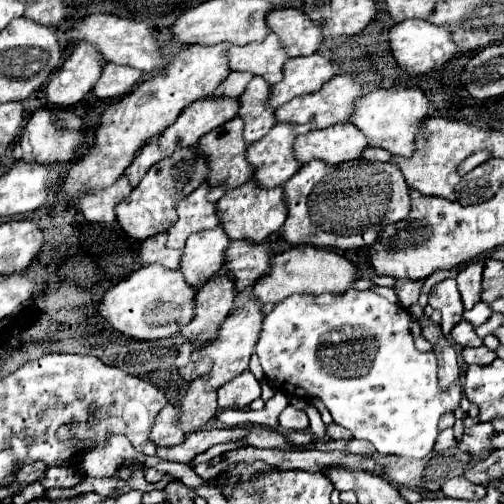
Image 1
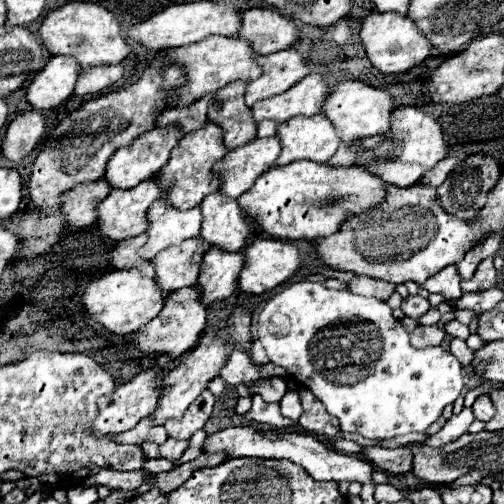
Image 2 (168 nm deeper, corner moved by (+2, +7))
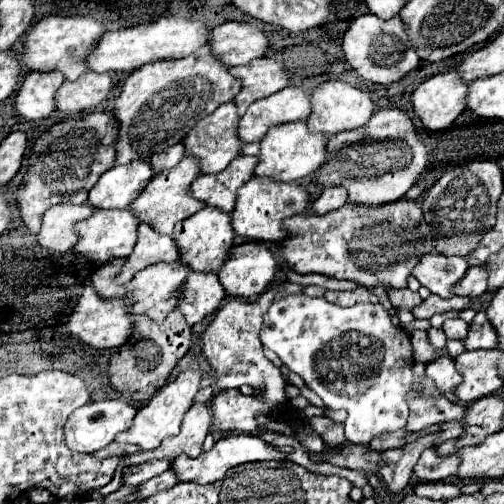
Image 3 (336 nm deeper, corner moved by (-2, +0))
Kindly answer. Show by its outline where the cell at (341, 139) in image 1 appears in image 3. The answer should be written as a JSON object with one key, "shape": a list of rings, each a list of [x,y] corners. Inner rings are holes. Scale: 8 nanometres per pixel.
{"shape":[[[304,121],[270,127],[268,133],[264,135],[264,139],[260,141],[258,165],[256,165],[254,175],[278,179],[280,183],[292,183],[292,181],[298,181],[306,175],[312,175],[326,161],[326,141],[328,141],[326,135],[310,133]]]}

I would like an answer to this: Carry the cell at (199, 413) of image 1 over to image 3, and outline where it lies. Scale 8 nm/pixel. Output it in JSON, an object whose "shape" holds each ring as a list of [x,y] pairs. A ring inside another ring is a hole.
{"shape":[[[206,403],[192,405],[182,419],[182,429],[178,435],[164,439],[158,449],[127,455],[125,458],[126,467],[142,464],[152,459],[162,459],[162,457],[174,459],[182,453],[186,453],[188,457],[200,455],[204,437],[210,427],[210,419],[212,419],[212,415],[210,415],[210,409]]]}

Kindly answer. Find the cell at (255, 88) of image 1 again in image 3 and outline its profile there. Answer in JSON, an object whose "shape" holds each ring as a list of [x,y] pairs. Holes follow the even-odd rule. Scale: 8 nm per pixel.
{"shape":[[[234,101],[220,105],[214,113],[210,113],[208,117],[204,117],[200,123],[196,123],[196,127],[192,127],[192,131],[184,137],[184,149],[186,155],[198,155],[200,159],[200,171],[202,173],[218,173],[224,171],[230,161],[234,157],[238,157],[240,149],[242,149],[242,141],[238,139],[238,113],[236,113],[236,105]]]}

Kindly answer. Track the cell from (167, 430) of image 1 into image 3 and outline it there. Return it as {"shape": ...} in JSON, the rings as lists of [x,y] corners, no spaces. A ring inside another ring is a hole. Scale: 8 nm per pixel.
{"shape":[[[113,441],[110,444],[108,444],[104,449],[96,451],[91,455],[97,459],[102,460],[113,456],[123,456],[125,454],[132,454],[135,451],[138,452],[140,450],[141,449],[138,446]]]}

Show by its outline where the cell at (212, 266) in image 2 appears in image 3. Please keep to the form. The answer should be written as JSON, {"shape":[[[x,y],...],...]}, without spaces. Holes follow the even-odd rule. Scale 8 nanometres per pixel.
{"shape":[[[190,273],[186,285],[180,289],[180,301],[176,303],[176,309],[180,309],[186,315],[184,319],[190,325],[194,325],[194,323],[210,317],[220,307],[224,297],[226,297],[226,293],[224,293],[224,287],[220,285],[216,273]]]}

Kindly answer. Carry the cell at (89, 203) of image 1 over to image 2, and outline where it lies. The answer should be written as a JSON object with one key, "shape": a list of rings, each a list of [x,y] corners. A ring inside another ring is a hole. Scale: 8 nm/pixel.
{"shape":[[[96,180],[96,182],[86,182],[78,184],[76,188],[68,190],[64,194],[64,204],[62,210],[66,212],[66,218],[72,226],[76,228],[88,228],[96,224],[98,220],[98,204],[110,194],[112,186],[108,180]]]}

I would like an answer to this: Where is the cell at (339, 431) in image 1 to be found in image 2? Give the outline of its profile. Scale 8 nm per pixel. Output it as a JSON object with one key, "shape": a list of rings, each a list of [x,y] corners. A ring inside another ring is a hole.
{"shape":[[[300,388],[298,392],[300,392],[302,408],[304,408],[304,414],[300,416],[298,424],[310,434],[320,434],[320,436],[328,436],[328,438],[338,436],[338,432],[340,432],[338,420],[326,412],[324,404],[320,404],[320,400],[316,396],[312,396],[312,392],[308,392],[306,388]]]}

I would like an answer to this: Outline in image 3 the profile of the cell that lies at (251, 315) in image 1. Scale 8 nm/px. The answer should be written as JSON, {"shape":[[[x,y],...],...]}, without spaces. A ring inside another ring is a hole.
{"shape":[[[186,371],[186,373],[178,375],[176,381],[166,383],[162,389],[158,389],[154,393],[154,397],[144,407],[140,407],[132,427],[128,431],[124,431],[124,435],[116,435],[116,441],[134,443],[140,449],[156,449],[162,443],[162,439],[176,435],[180,431],[180,423],[182,423],[184,413],[192,407],[192,397],[198,391],[198,383],[200,383],[200,375],[194,371]]]}

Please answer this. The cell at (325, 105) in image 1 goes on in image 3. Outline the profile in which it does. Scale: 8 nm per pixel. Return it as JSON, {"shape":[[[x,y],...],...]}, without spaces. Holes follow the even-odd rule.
{"shape":[[[286,87],[268,99],[258,99],[240,119],[238,135],[244,143],[260,141],[266,131],[280,123],[306,121],[310,115],[310,95],[300,87]]]}

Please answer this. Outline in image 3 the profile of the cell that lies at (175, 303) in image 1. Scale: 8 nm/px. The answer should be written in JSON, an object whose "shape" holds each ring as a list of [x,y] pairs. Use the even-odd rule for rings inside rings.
{"shape":[[[86,285],[84,293],[76,301],[72,315],[66,319],[66,333],[80,339],[86,345],[90,345],[92,349],[98,349],[98,351],[120,347],[132,333],[134,315],[128,309],[130,309],[128,299],[100,299],[94,293],[92,285]]]}

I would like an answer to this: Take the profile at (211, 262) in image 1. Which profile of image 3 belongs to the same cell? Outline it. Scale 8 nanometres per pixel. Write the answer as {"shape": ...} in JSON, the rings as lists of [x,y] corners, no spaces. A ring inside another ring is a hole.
{"shape":[[[180,261],[158,263],[142,269],[130,283],[126,283],[126,297],[132,301],[130,311],[148,315],[152,321],[162,323],[164,317],[176,307],[178,289],[190,273]]]}

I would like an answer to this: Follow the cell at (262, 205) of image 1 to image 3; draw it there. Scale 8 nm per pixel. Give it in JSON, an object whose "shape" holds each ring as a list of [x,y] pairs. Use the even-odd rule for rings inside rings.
{"shape":[[[204,207],[198,213],[194,213],[190,219],[180,221],[174,227],[172,235],[180,247],[180,261],[192,271],[218,271],[230,257],[230,249],[234,241],[230,215],[224,211],[218,211],[216,207]]]}

